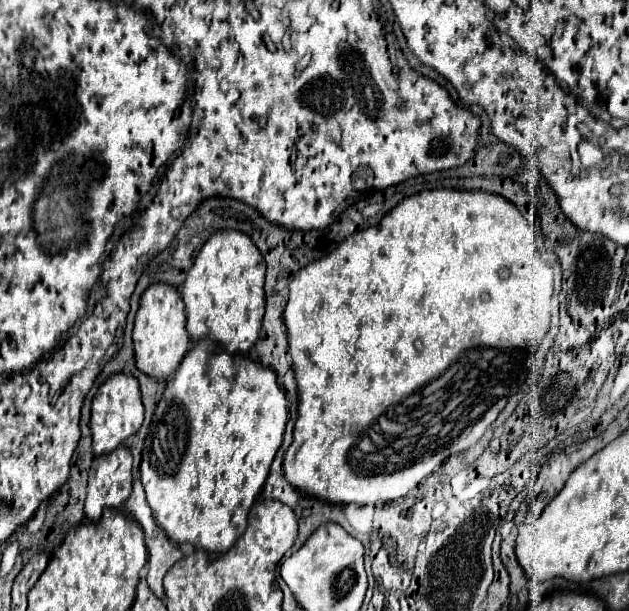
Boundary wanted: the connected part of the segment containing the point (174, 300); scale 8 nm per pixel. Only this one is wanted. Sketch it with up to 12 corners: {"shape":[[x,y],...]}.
{"shape":[[176,287],[144,291],[132,333],[142,373],[166,381],[190,349]]}

